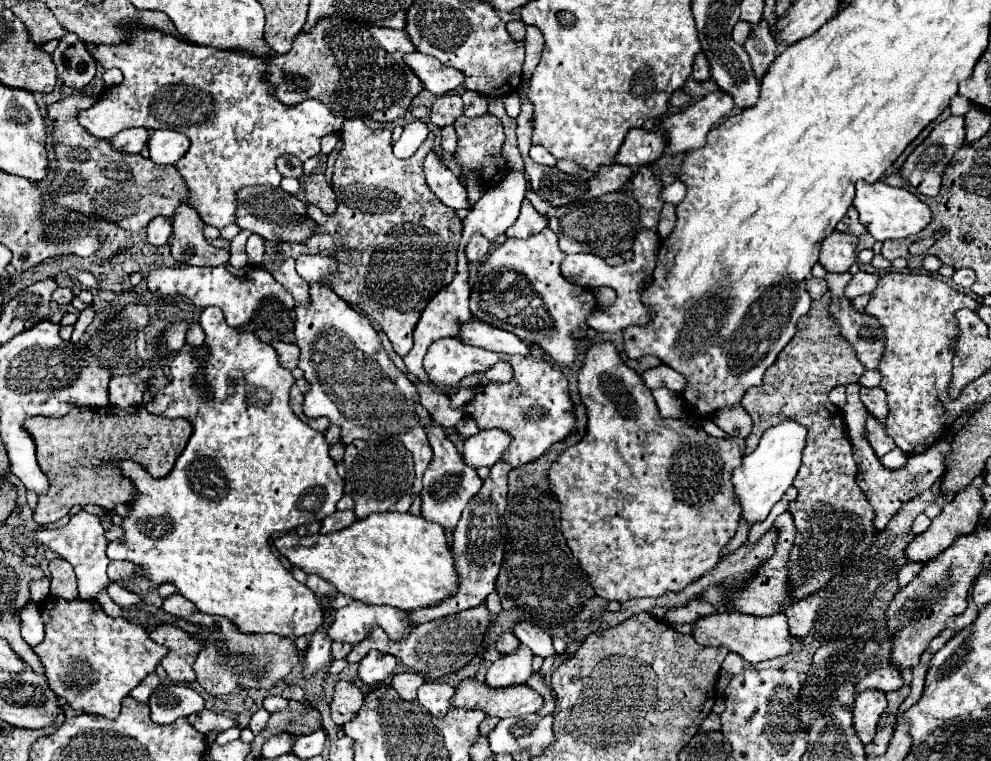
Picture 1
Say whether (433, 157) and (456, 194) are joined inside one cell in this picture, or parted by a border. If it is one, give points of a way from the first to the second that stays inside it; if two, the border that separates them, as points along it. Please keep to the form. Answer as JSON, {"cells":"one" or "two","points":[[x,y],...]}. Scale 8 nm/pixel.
{"cells":"one","points":[[447,188]]}

